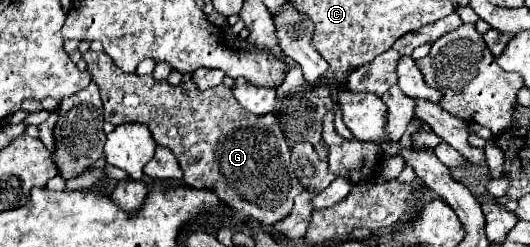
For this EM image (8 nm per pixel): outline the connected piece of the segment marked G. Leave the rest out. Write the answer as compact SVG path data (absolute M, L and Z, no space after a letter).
M86 51L84 59L88 63L88 71L92 79L100 87L100 97L104 103L104 119L112 125L122 123L144 123L150 127L154 141L162 147L168 147L182 171L184 183L196 189L212 189L220 201L234 207L236 211L254 217L254 221L262 225L274 225L282 221L294 203L294 197L302 193L306 187L298 181L290 167L290 145L280 129L276 113L268 113L262 117L254 117L240 107L236 97L232 95L232 87L212 87L208 91L200 91L192 79L182 81L180 85L172 87L166 79L154 79L152 75L140 77L136 73L124 73L120 67L106 53Z

